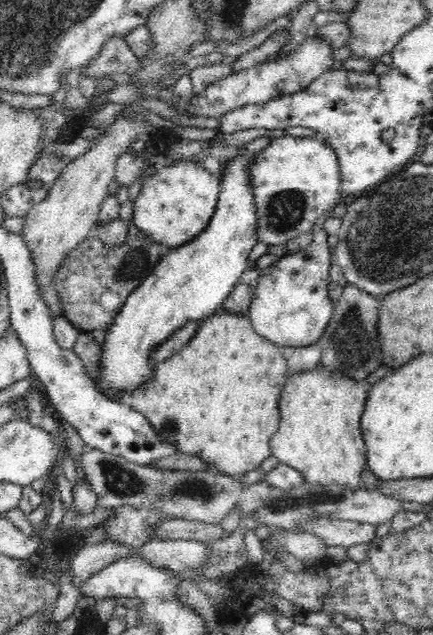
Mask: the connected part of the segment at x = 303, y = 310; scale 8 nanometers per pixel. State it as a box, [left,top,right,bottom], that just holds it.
[248,229,335,347]

